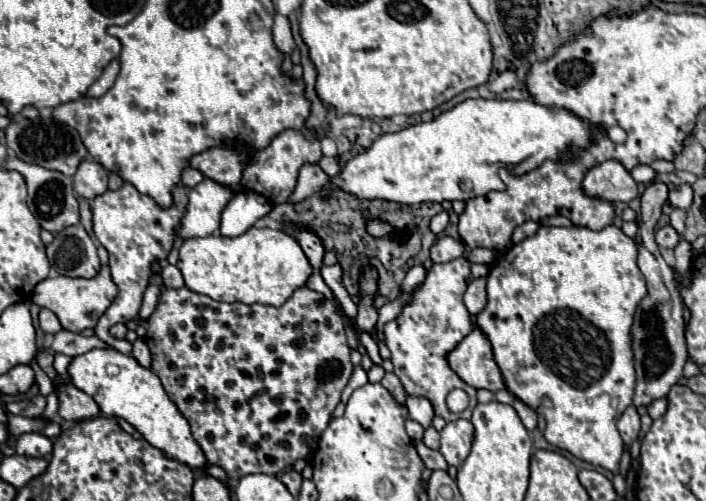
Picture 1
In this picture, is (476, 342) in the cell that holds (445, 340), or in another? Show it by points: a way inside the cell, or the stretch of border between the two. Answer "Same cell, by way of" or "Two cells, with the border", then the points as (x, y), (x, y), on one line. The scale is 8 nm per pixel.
Two cells, with the border (474, 326), (472, 332), (469, 332), (469, 335), (465, 336), (460, 344), (457, 344), (456, 349), (448, 353), (450, 367), (465, 381)

